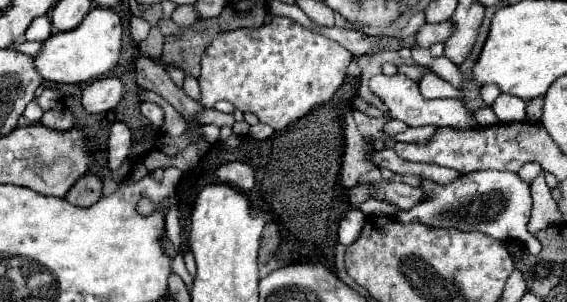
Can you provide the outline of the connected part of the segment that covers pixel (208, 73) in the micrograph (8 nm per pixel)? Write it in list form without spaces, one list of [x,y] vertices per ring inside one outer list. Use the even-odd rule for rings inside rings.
[[[277,16],[261,28],[241,28],[219,34],[201,58],[203,108],[227,100],[241,112],[253,112],[259,122],[283,130],[319,104],[331,100],[345,80],[353,54],[341,44],[315,34],[291,18]]]

